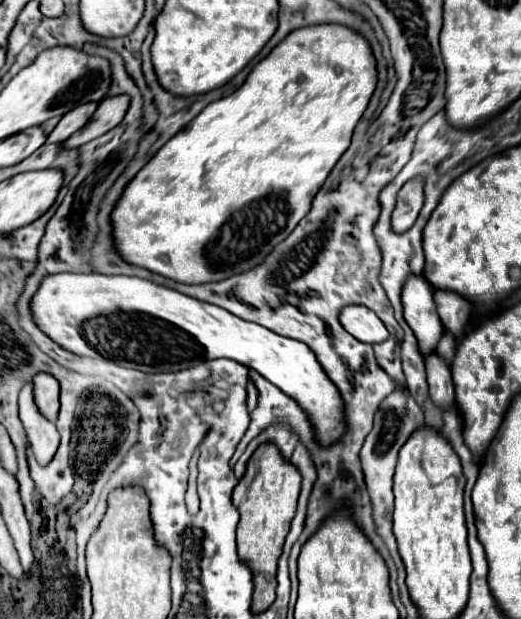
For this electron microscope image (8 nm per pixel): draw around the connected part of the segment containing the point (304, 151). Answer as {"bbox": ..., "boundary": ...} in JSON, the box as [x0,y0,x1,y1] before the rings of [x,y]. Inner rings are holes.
{"bbox":[110,24,376,284],"boundary":[[[320,24],[314,28],[300,28],[292,34],[288,34],[264,60],[260,60],[252,72],[248,74],[246,82],[232,92],[226,98],[220,98],[218,102],[208,104],[188,128],[182,128],[178,136],[172,136],[150,160],[148,164],[130,180],[130,184],[124,188],[122,196],[118,198],[110,220],[112,220],[112,238],[114,248],[122,260],[126,260],[132,266],[146,268],[150,272],[156,272],[160,276],[166,276],[170,280],[182,282],[182,284],[206,284],[206,282],[220,282],[230,276],[248,272],[250,268],[256,268],[264,262],[264,258],[272,252],[272,244],[280,244],[284,238],[290,236],[290,232],[296,228],[296,224],[308,214],[312,198],[324,184],[326,176],[338,162],[338,158],[346,152],[350,146],[352,130],[356,122],[360,120],[362,112],[368,106],[368,100],[376,86],[376,60],[372,56],[370,44],[356,34],[354,30],[338,24]]]}

